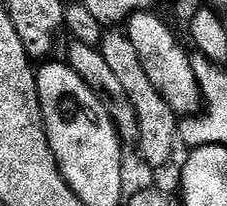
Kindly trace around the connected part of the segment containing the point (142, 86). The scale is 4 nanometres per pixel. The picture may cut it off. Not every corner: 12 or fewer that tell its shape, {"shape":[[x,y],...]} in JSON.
{"shape":[[109,31],[103,59],[139,115],[139,150],[165,165],[179,117],[147,79],[128,32]]}

